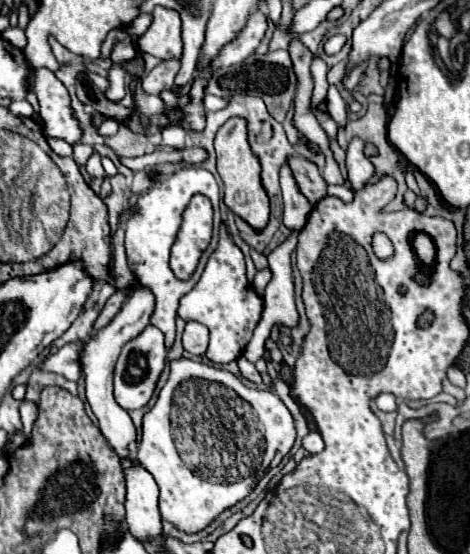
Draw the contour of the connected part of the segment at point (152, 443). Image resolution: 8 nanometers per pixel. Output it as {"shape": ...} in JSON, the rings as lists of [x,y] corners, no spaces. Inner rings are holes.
{"shape":[[[178,359],[170,365],[170,377],[164,389],[160,391],[158,401],[144,415],[142,439],[138,441],[136,461],[154,477],[160,489],[158,507],[162,521],[168,521],[176,529],[192,535],[206,529],[224,509],[248,497],[248,493],[256,487],[264,473],[272,465],[278,465],[282,457],[292,449],[294,439],[296,429],[292,415],[274,393],[256,387],[246,387],[244,381],[232,375],[230,371],[216,369],[190,359]],[[190,377],[202,377],[204,381]],[[182,381],[190,381],[186,383],[186,393],[182,393]],[[238,395],[246,399],[258,415],[256,431],[262,429],[262,435],[266,437],[266,453],[264,449],[254,447],[256,441],[248,437],[248,427],[244,431],[244,427],[232,423],[234,399]]]}

